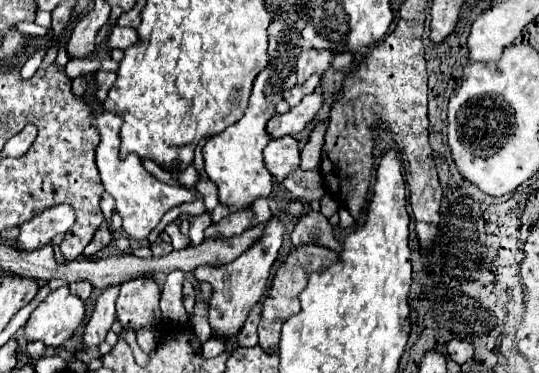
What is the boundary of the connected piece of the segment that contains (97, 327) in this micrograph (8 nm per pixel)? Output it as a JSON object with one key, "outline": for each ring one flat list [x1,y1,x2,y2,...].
{"outline":[[109,286,109,288,99,296,91,318,89,318,89,322,85,324,83,342,85,342,87,346,97,348,97,346,105,340,107,332,111,330,113,322,117,320,117,314,115,314,117,296,119,296,119,286]]}

